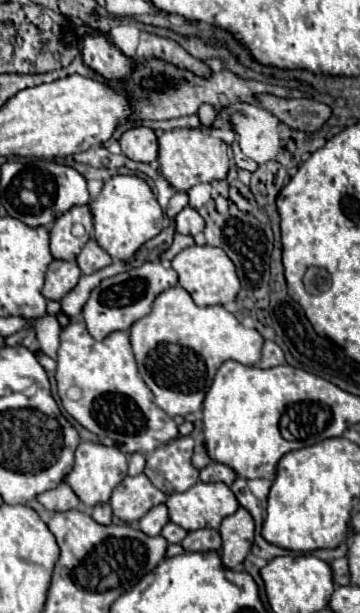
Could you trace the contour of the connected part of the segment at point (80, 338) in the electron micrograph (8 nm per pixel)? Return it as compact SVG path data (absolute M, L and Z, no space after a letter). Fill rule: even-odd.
M83 322L69 324L61 332L55 380L63 408L89 432L111 438L125 454L151 454L161 444L179 436L175 420L153 404L153 394L137 372L129 334L125 332L113 332L97 342L89 336ZM71 386L83 390L81 400L71 402L65 396Z

